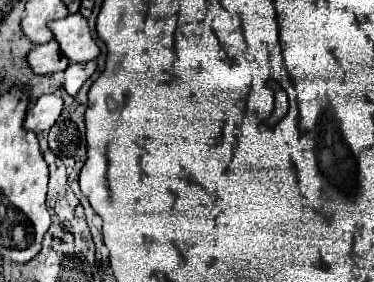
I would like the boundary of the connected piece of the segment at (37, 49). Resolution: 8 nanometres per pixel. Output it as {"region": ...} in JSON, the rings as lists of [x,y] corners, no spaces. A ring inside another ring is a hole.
{"region":[[[54,39],[44,45],[34,45],[34,49],[26,55],[26,61],[38,75],[64,71],[68,67],[68,59],[58,51],[58,43],[54,43]]]}

